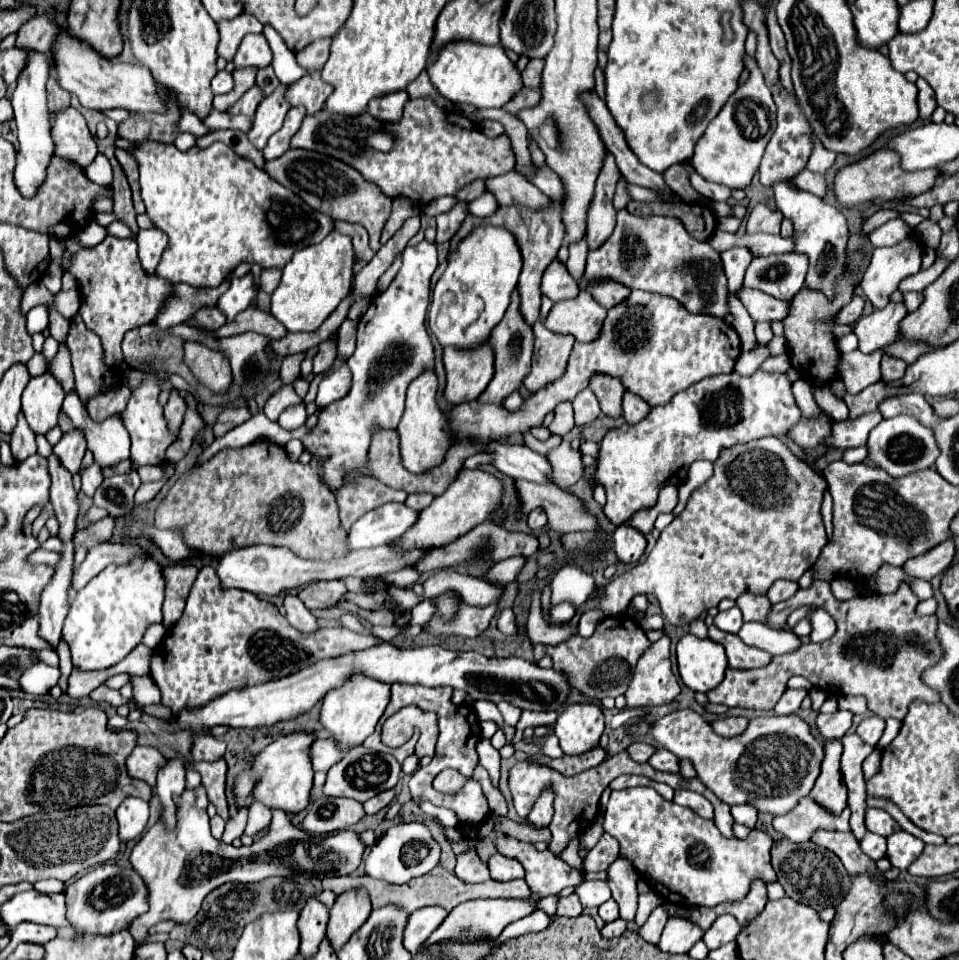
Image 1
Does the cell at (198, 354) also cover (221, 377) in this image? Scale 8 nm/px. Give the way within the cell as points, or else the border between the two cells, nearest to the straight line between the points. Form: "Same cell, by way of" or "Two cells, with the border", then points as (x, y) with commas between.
Same cell, by way of (217, 381)

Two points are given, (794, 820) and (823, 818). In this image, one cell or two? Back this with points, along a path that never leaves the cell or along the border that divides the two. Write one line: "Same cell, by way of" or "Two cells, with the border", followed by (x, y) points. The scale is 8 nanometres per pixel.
Same cell, by way of (808, 821)

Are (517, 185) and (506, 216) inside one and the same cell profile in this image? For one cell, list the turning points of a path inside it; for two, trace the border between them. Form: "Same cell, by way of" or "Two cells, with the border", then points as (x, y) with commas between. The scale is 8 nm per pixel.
Two cells, with the border (498, 206), (511, 206), (519, 204), (526, 205), (531, 209), (537, 210), (547, 208), (553, 201)

